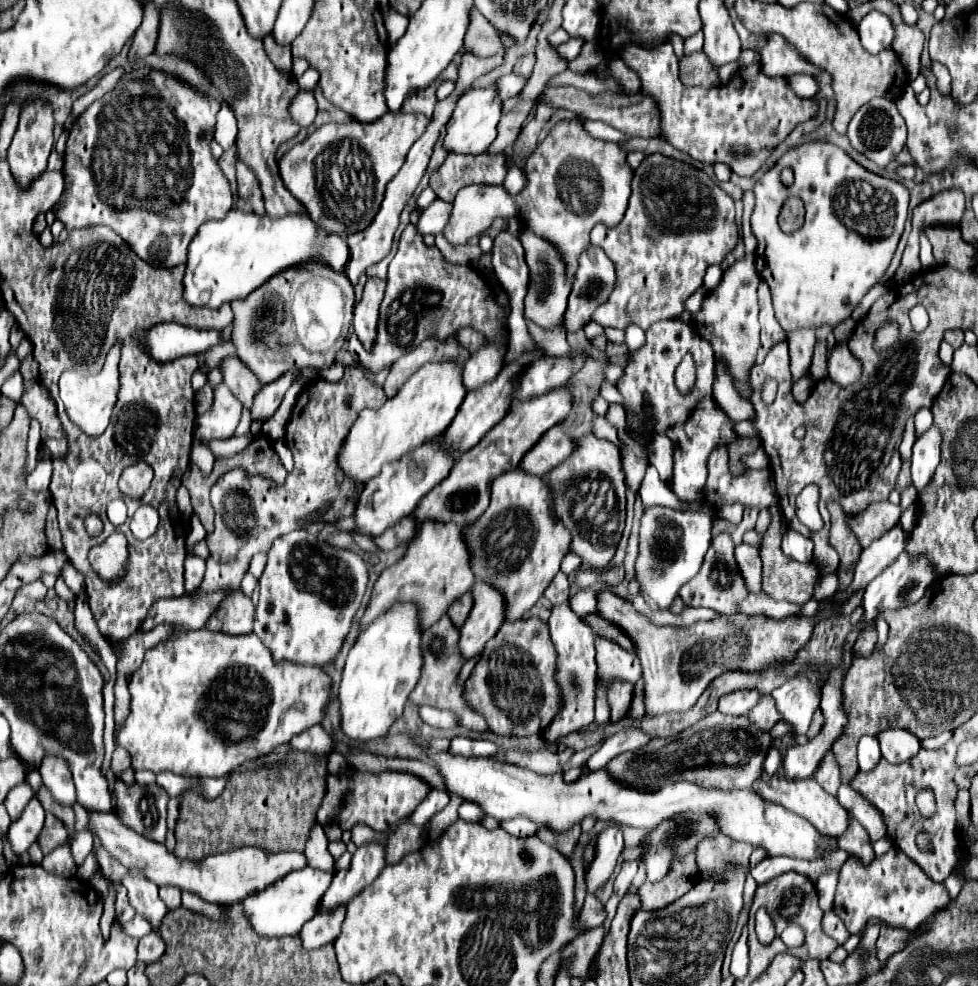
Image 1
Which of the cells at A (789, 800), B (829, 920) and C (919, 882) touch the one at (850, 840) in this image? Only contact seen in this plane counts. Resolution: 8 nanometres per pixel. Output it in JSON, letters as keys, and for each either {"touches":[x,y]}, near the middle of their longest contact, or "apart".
{"A":{"touches":[847,828]},"B":"apart","C":{"touches":[860,863]}}

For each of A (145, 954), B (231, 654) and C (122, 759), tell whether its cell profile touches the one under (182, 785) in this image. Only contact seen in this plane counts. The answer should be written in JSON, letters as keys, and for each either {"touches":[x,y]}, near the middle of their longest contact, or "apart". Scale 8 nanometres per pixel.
{"A":"apart","B":{"touches":[175,773]},"C":"apart"}

